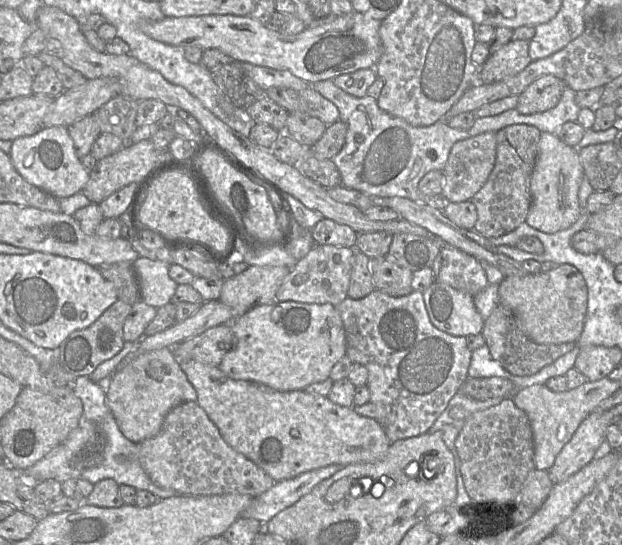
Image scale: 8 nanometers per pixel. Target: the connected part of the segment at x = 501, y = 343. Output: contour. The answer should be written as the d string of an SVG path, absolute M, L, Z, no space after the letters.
M499 303L484 320L481 332L491 356L505 370L515 376L531 376L554 363L559 357L575 348L576 343L538 344L525 336L518 328L512 311Z

